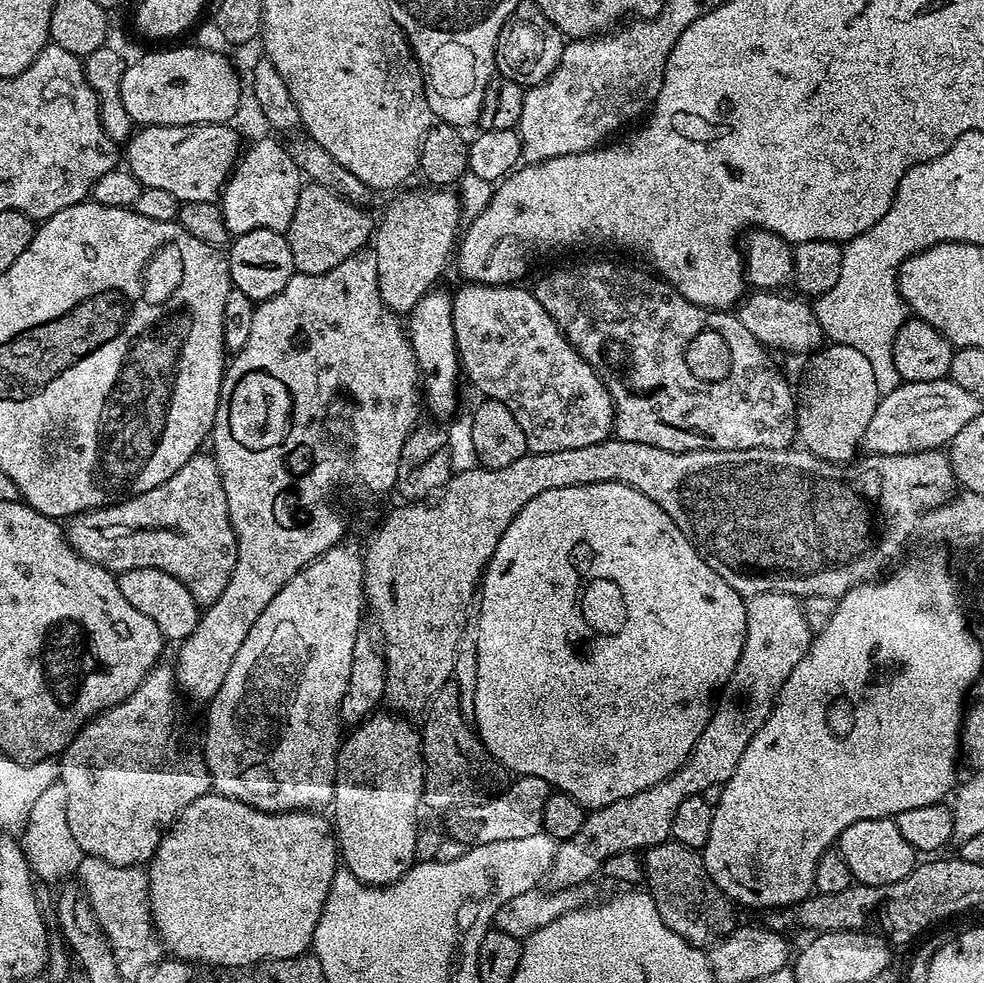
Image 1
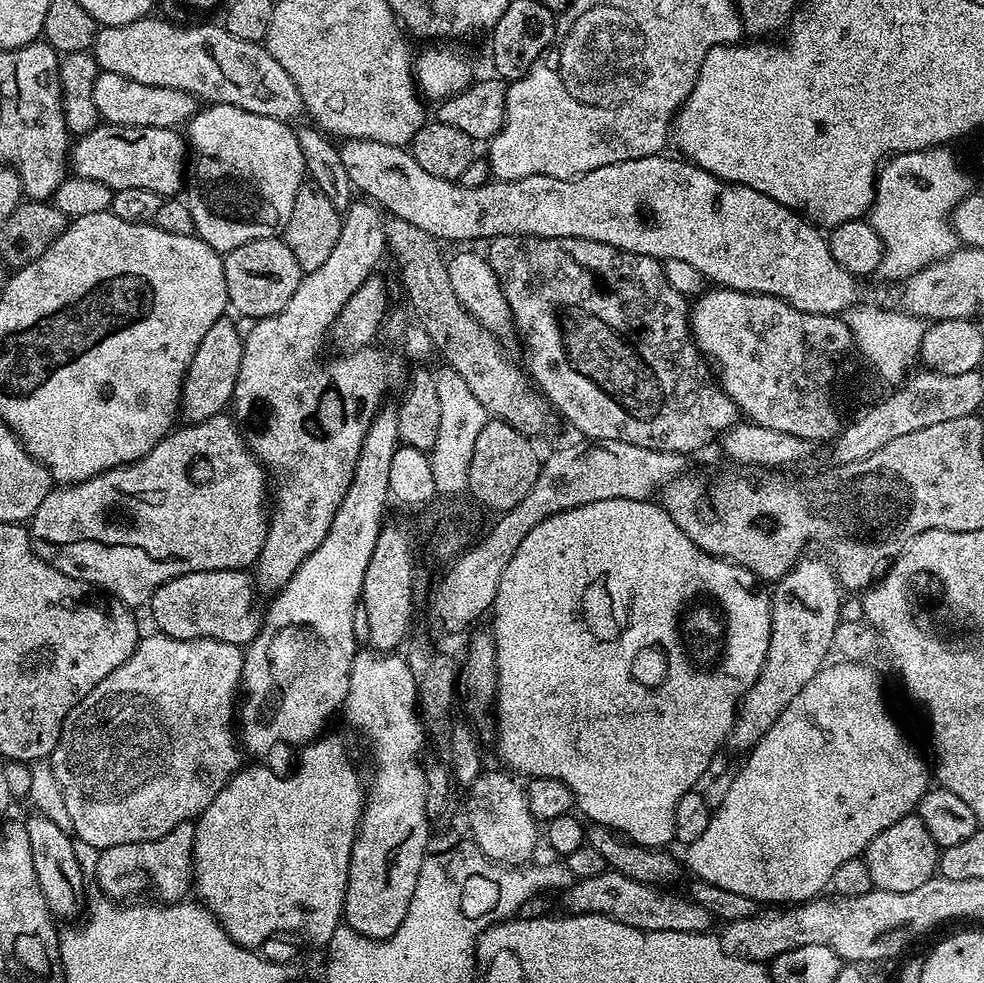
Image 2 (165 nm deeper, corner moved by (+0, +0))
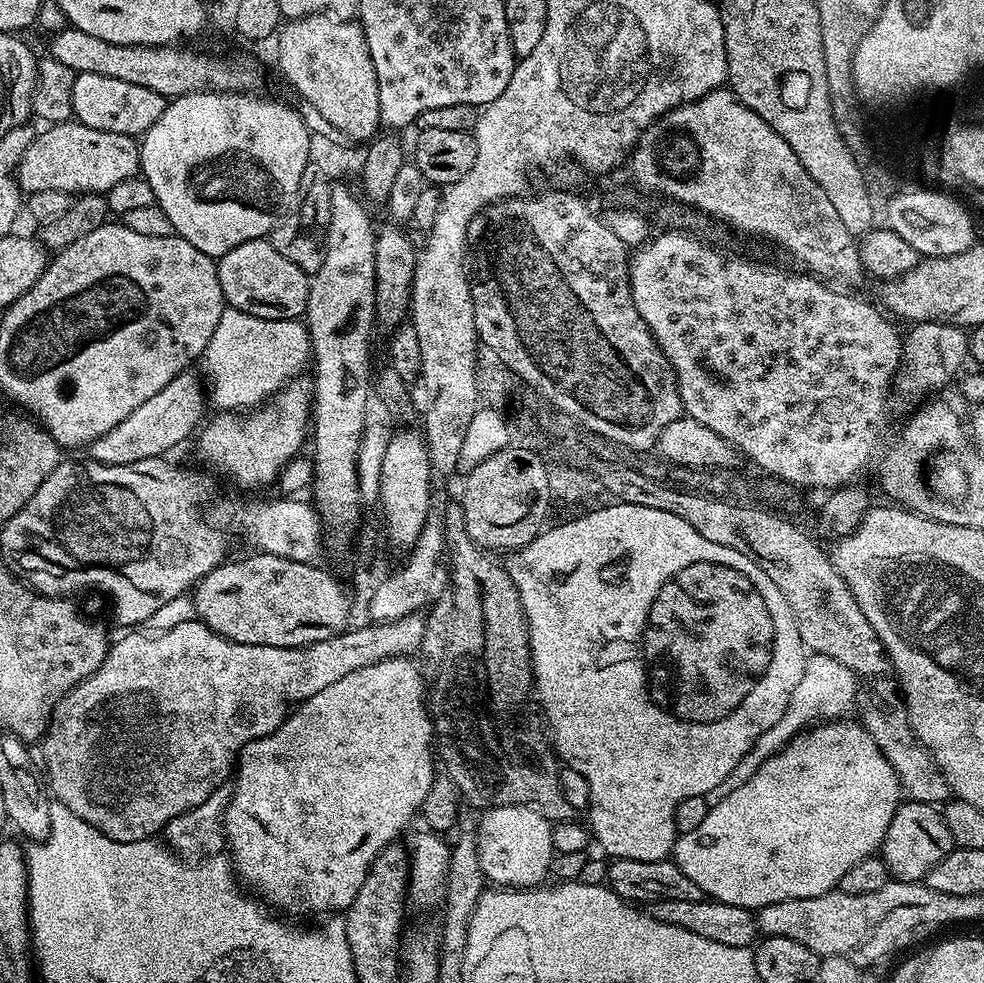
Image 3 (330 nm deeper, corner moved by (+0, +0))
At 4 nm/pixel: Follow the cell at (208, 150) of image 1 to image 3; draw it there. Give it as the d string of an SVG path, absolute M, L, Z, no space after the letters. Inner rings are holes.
M70 119L65 124L45 127L26 146L22 162L16 167L21 193L62 190L73 194L107 194L118 182L140 172L140 145L137 137L94 130Z

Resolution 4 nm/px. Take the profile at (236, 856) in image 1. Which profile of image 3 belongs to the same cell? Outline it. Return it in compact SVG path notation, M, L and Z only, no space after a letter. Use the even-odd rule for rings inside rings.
M395 656L389 660L379 660L370 666L362 666L362 670L346 674L346 678L326 686L326 690L318 690L318 694L314 694L309 700L299 701L298 707L289 711L287 718L278 726L278 730L257 740L251 740L240 752L234 769L234 783L231 785L232 797L230 795L227 797L224 809L226 848L234 861L237 877L265 905L273 909L281 908L284 912L343 913L354 902L354 898L358 898L358 889L362 886L362 882L366 882L366 874L374 858L389 844L397 843L400 837L396 836L403 834L404 827L412 819L417 819L427 791L438 779L438 764L434 759L433 719L426 703L426 684L424 688L424 680L420 677L414 661L412 658Z

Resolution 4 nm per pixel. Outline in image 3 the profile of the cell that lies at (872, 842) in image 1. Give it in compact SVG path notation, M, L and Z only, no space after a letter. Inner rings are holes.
M909 799L897 808L886 830L882 855L893 881L920 882L934 870L934 866L938 866L938 862L942 862L942 858L946 858L946 854L952 852L953 847L950 826L946 826L943 811L935 804Z

